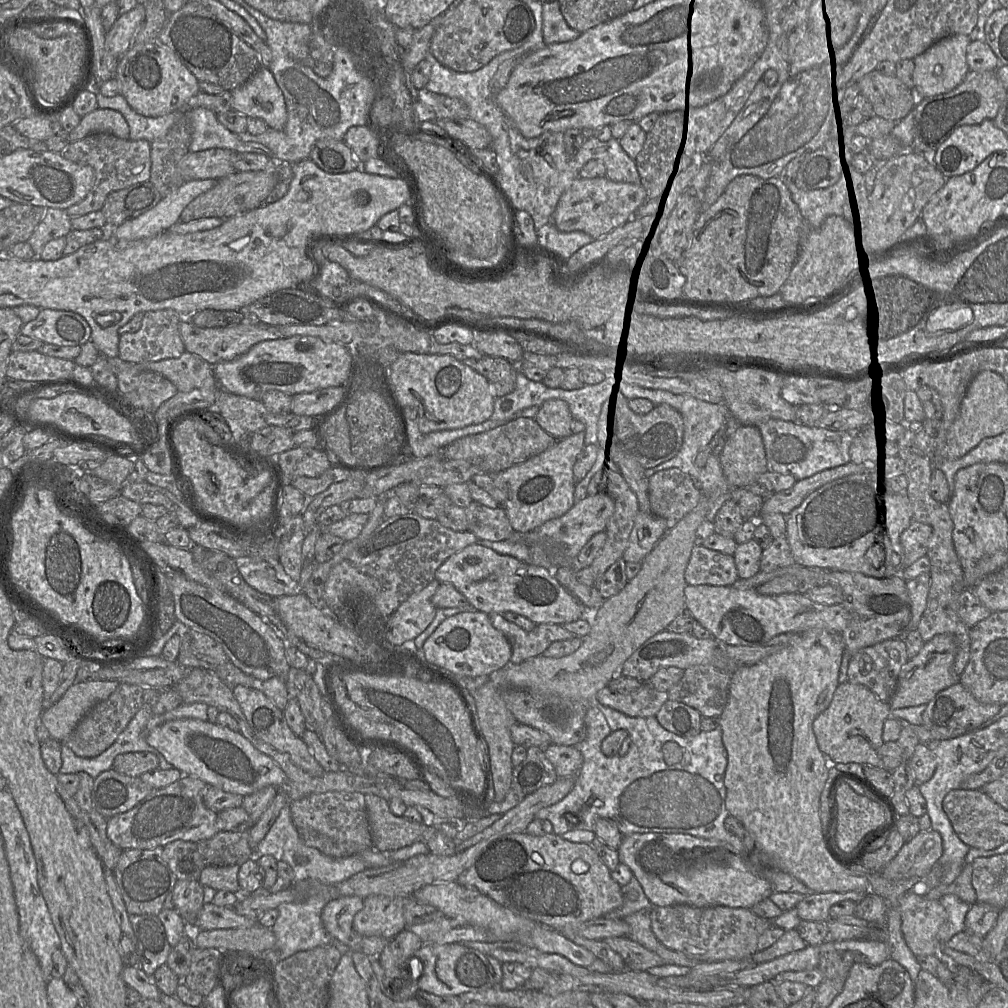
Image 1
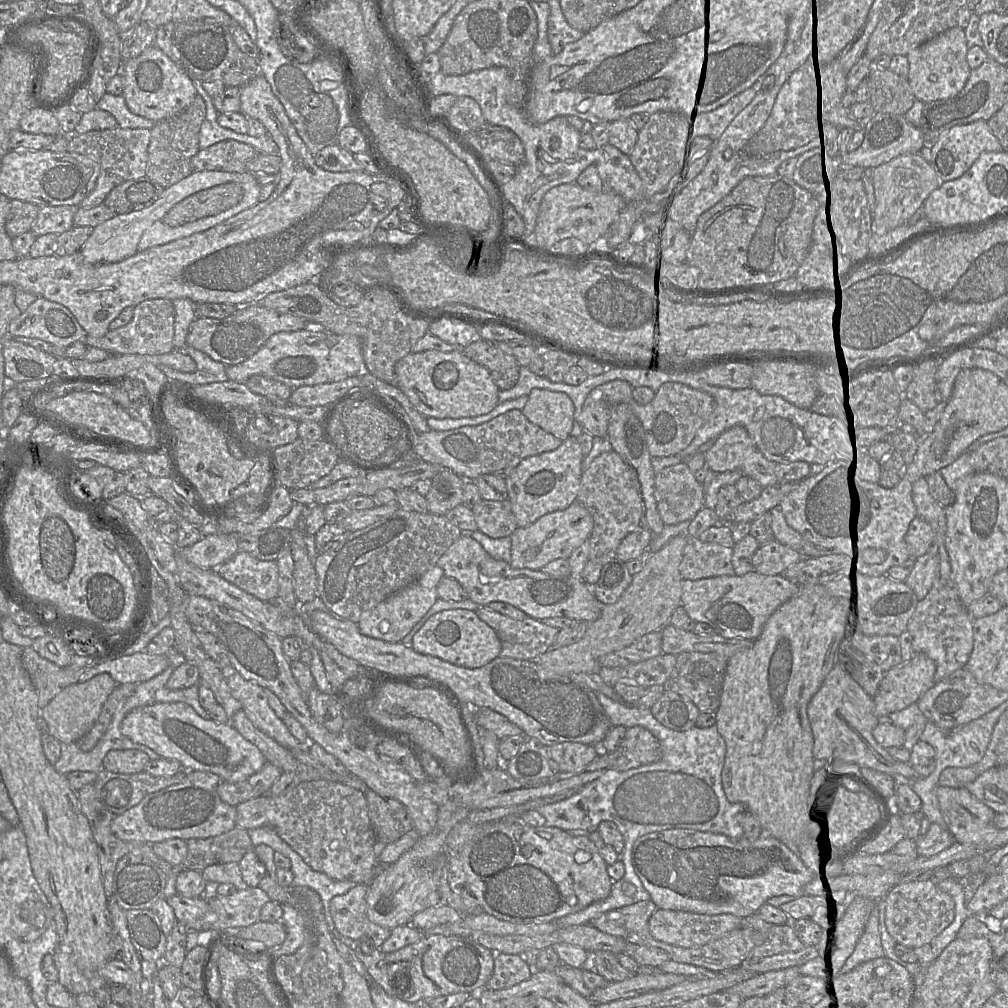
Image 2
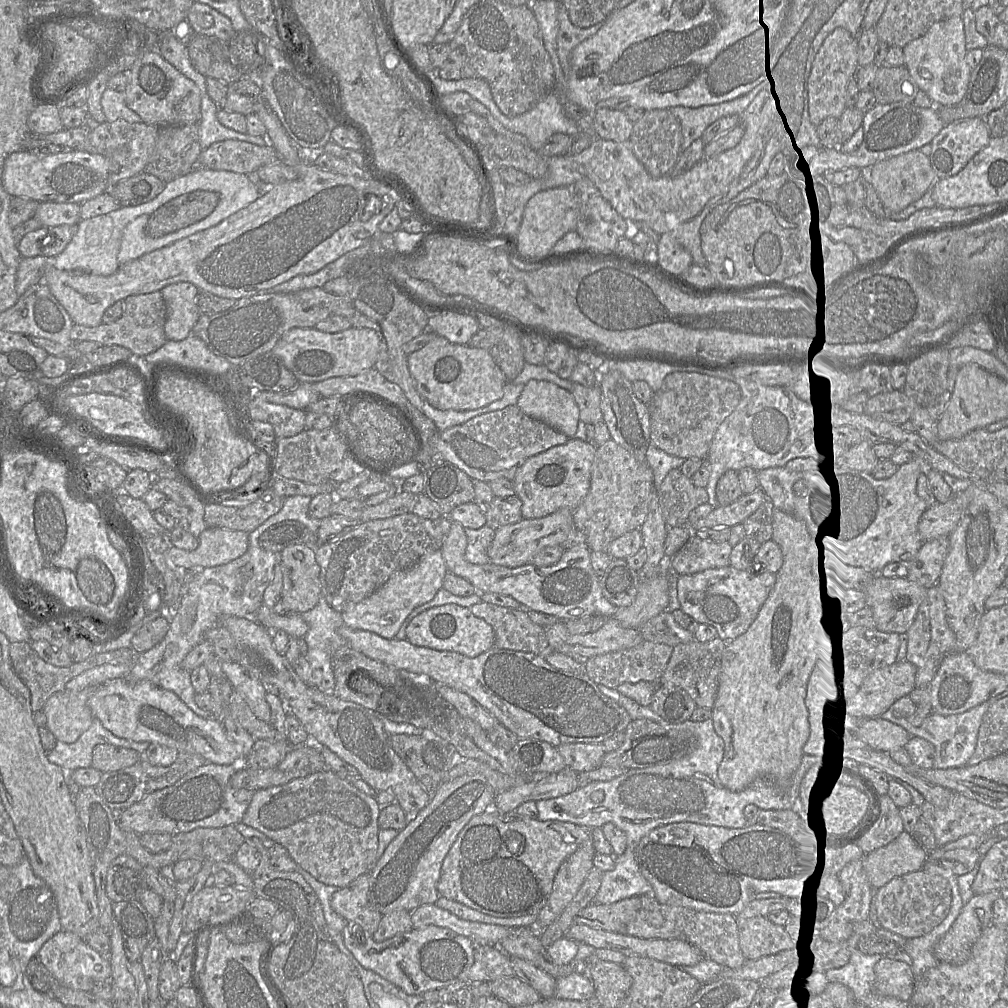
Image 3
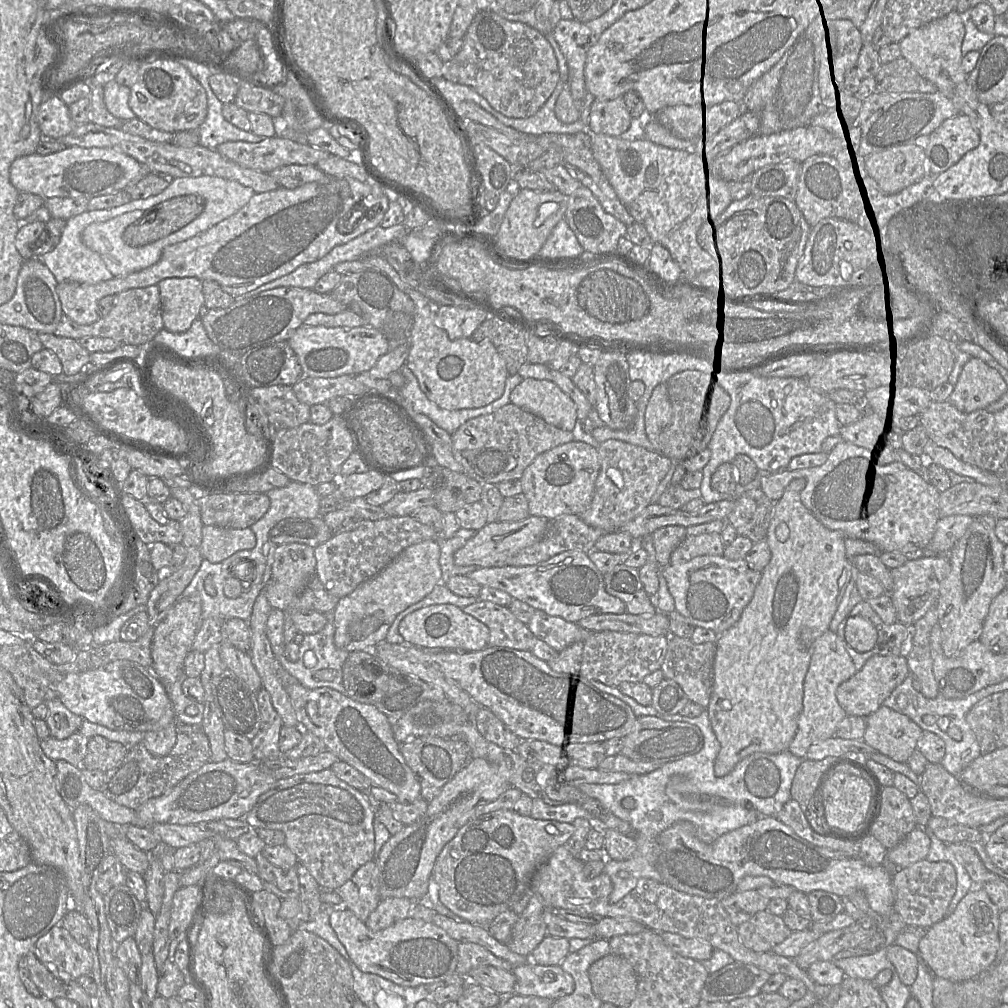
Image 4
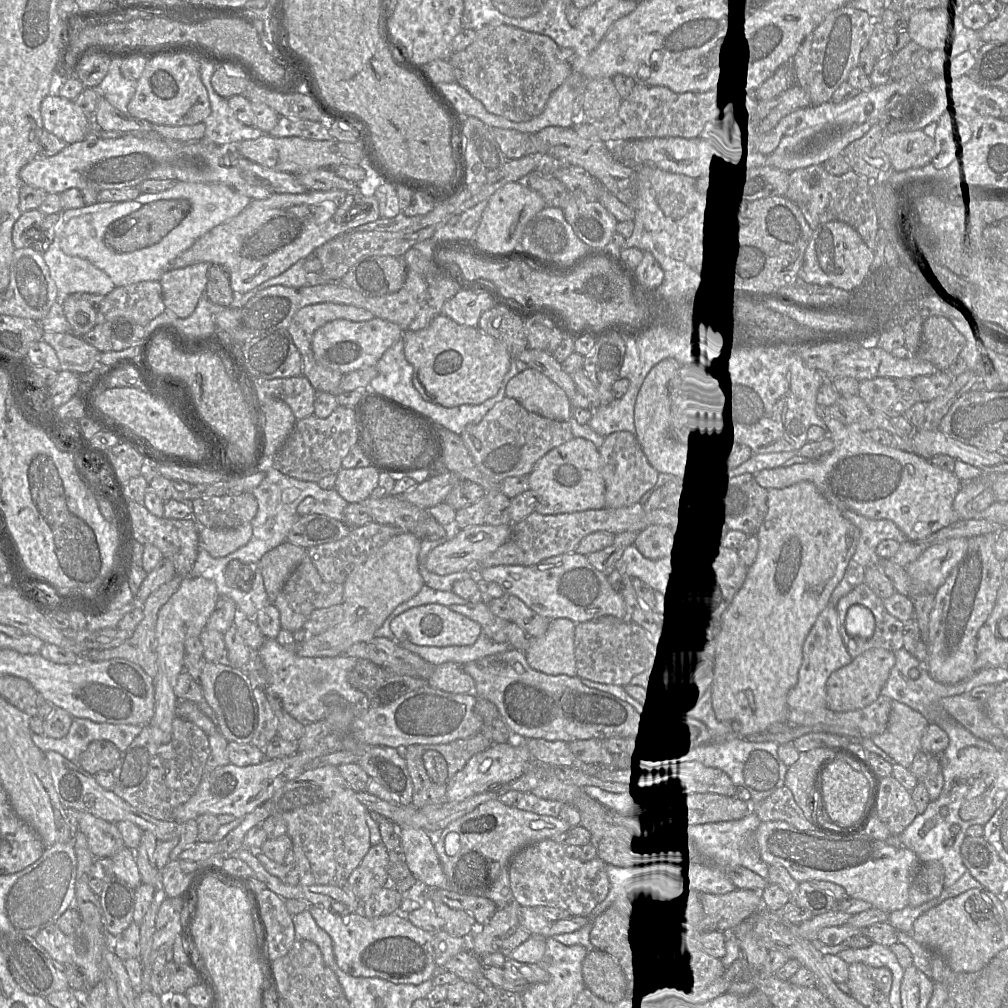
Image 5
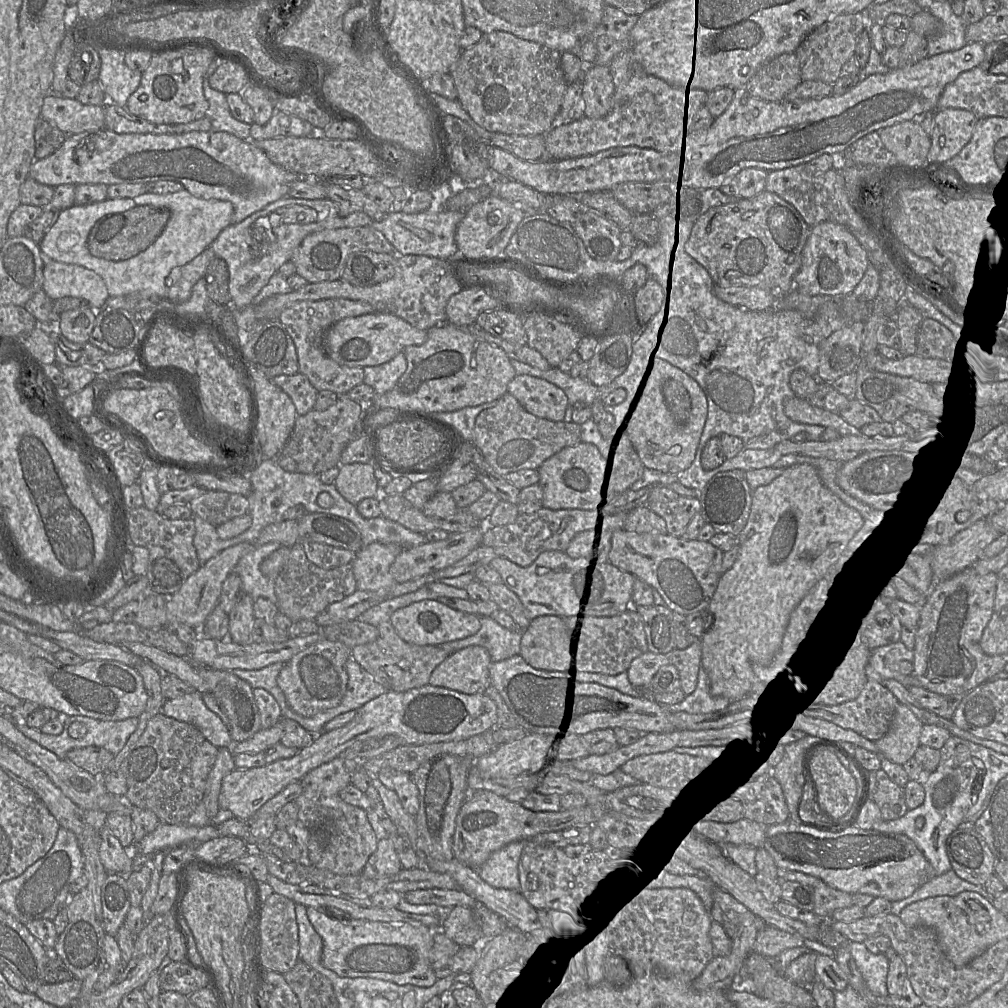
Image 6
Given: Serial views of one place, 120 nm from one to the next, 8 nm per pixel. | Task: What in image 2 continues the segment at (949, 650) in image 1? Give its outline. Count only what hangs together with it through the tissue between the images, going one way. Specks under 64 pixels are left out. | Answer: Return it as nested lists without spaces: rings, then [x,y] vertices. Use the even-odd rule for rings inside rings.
[[[917,653],[908,662],[888,670],[872,697],[874,713],[878,717],[887,716],[917,703],[936,683],[935,671],[935,661],[924,653]]]

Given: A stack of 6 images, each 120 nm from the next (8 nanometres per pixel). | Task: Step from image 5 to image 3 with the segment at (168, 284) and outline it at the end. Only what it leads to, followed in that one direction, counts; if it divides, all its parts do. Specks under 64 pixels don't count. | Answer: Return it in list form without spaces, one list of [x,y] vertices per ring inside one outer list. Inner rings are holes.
[[[177,282],[161,291],[167,318],[164,326],[167,340],[181,341],[188,337],[200,317],[199,289],[190,282]]]

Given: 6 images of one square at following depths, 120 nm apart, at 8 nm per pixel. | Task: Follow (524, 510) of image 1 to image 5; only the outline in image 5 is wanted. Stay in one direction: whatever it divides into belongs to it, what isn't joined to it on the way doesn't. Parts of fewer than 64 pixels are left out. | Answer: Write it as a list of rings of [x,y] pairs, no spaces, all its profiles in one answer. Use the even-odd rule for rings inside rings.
[[[573,438],[546,453],[533,466],[528,482],[537,498],[535,511],[540,514],[571,513],[605,507],[605,483],[599,448],[585,438]]]

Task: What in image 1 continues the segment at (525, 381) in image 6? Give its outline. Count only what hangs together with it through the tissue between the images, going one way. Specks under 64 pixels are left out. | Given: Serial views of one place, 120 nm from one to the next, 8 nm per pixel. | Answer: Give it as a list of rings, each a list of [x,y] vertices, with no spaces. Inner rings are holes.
[[[561,399],[546,400],[539,408],[534,419],[555,440],[561,440],[572,434],[569,405]]]

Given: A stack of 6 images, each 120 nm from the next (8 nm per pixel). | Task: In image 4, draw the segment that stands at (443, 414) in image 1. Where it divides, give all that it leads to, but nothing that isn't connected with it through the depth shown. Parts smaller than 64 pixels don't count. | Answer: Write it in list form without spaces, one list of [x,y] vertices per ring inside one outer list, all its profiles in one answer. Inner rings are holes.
[[[366,255],[356,260],[340,262],[332,270],[343,276],[369,268],[386,273],[414,303],[414,323],[408,335],[410,351],[406,365],[416,376],[421,390],[430,401],[442,409],[459,410],[480,408],[502,396],[509,373],[504,358],[494,344],[489,340],[476,342],[472,338],[450,339],[437,321],[436,309],[440,305],[412,288],[382,255]]]

